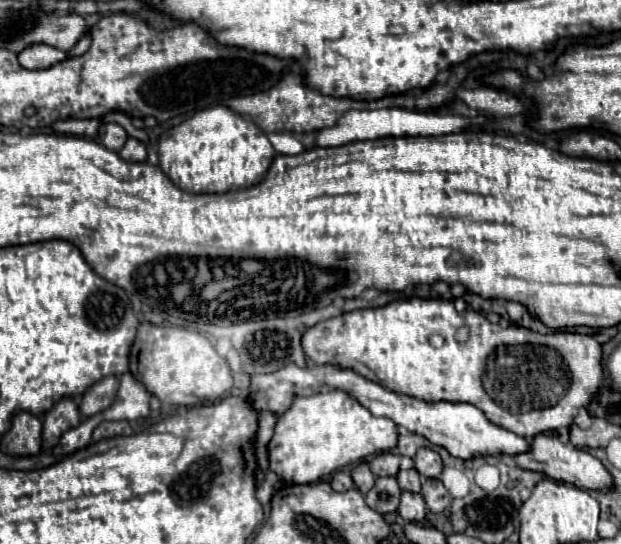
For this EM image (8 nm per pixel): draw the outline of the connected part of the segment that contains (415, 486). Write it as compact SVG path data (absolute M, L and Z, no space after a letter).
M407 469L407 471L399 471L397 475L395 475L395 479L397 479L397 483L399 483L399 487L403 489L403 491L413 491L413 493L417 493L417 491L421 491L421 483L419 483L419 473L417 473L417 469Z

